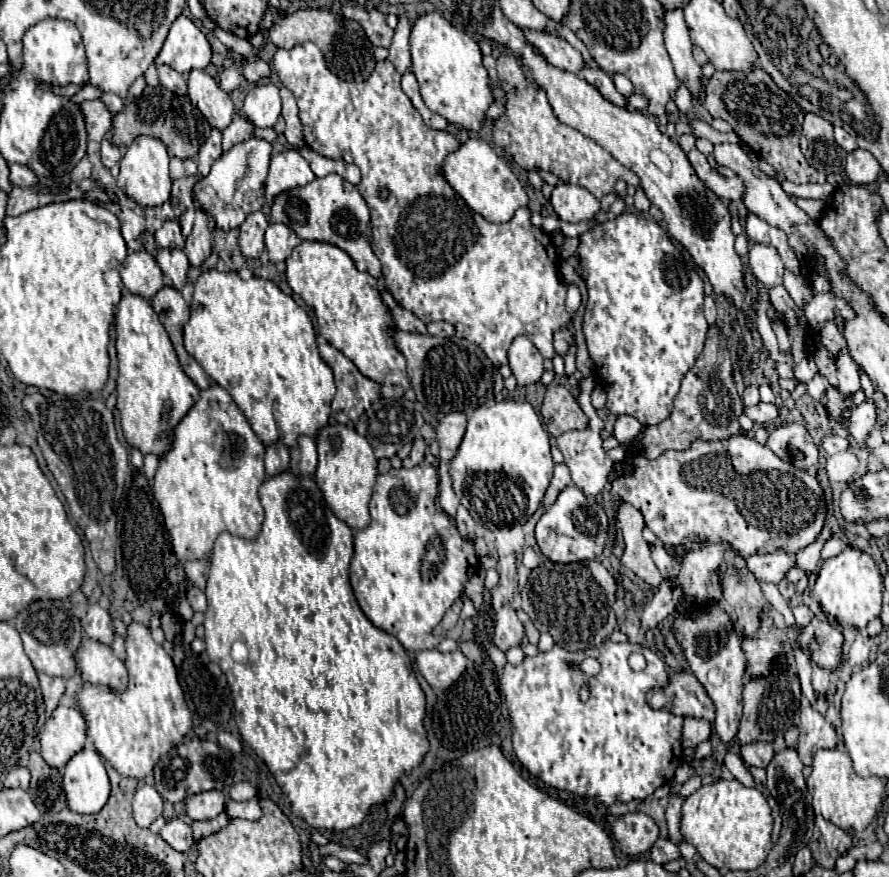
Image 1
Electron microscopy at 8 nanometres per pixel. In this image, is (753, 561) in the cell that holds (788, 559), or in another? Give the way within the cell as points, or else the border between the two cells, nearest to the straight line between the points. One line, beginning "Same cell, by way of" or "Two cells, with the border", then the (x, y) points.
Same cell, by way of (771, 559)

